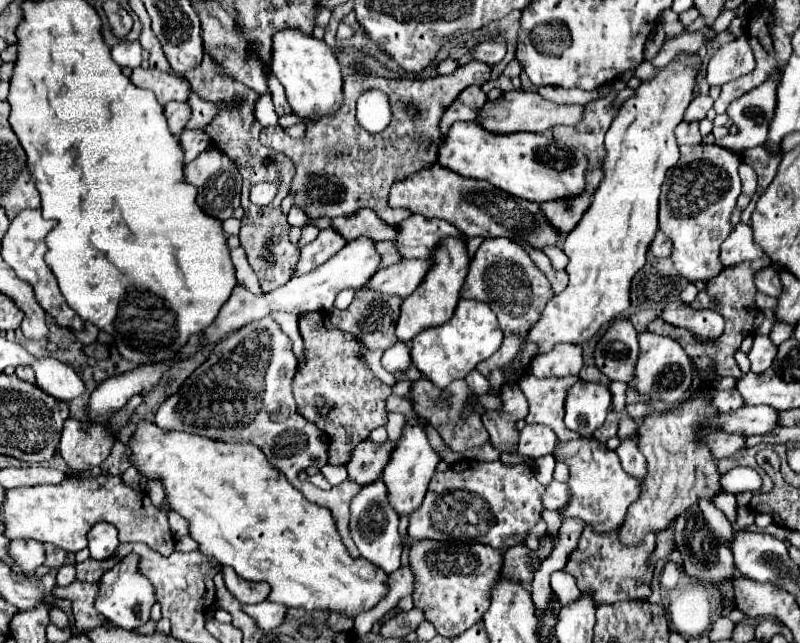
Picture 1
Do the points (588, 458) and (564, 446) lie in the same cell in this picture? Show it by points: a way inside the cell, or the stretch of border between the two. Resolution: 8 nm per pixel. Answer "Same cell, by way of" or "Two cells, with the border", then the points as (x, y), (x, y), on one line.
Same cell, by way of (581, 443)

